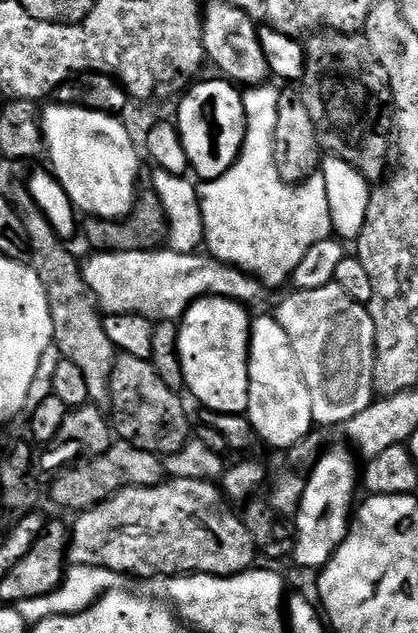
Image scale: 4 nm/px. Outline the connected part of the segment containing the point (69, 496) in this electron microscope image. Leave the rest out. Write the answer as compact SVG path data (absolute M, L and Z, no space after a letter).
M113 442L108 452L77 463L75 466L61 471L56 478L57 480L52 484L53 502L61 504L64 508L83 510L93 508L95 504L101 504L104 500L109 500L115 492L120 492L124 488L145 488L162 484L166 479L166 473L161 457L146 450L138 450L138 446L133 444Z

